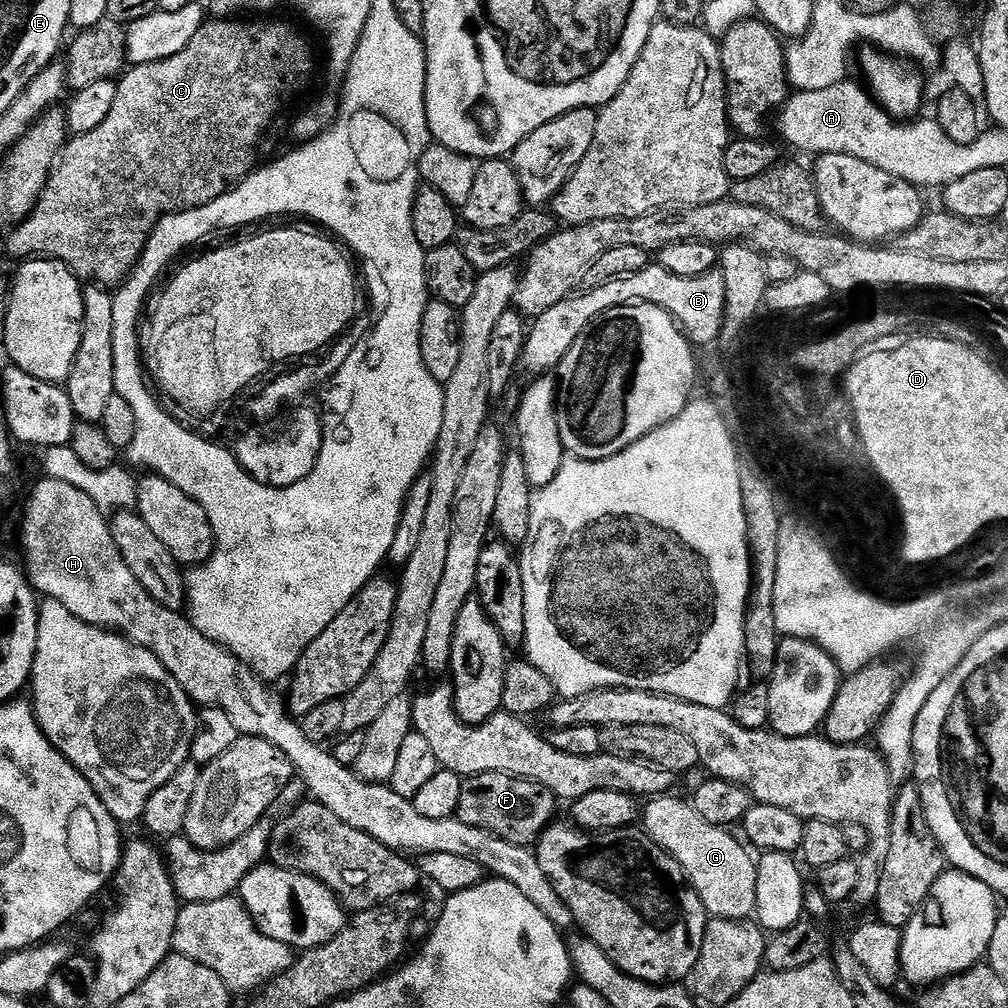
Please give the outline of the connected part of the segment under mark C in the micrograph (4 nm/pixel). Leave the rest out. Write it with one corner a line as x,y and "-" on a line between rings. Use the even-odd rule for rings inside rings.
212,18
200,27
198,34
190,38
190,46
174,58
162,58
162,62
146,62
129,67
119,77
114,94
114,106
102,126
90,130
90,134
72,136
56,162
52,173
34,206
34,210
21,224
7,233
8,252
23,262
29,258
47,258
67,264
72,273
84,282
115,290
128,279
128,275
136,269
136,263
144,252
150,234
156,229
156,223
163,216
175,212
194,210
198,206
206,206
206,202
214,202
214,198
222,198
222,194
232,191
241,184
257,167
256,155
260,152
260,143
268,132
268,127
276,120
276,115
284,108
284,103
307,82
312,76
312,48
308,40
292,24
276,18

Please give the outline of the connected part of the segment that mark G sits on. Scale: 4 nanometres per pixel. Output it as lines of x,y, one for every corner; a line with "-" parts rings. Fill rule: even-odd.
676,794
651,797
642,808
642,828
659,848
666,850
676,859
678,866
682,866
688,883
698,894
709,917
718,920
747,920
755,913
757,861
754,856
752,860
753,853
743,843
740,845
728,828
719,828
706,822
706,818
702,818
702,814
698,814
698,810
694,810
687,799
679,800

